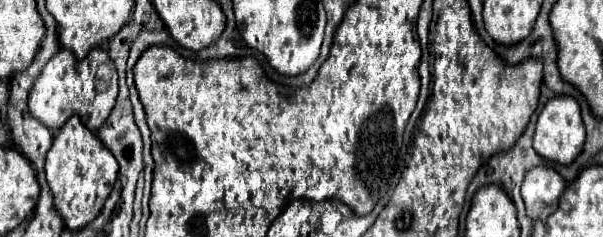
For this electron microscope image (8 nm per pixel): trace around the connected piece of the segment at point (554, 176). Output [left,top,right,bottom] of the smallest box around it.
[521,166,565,220]

